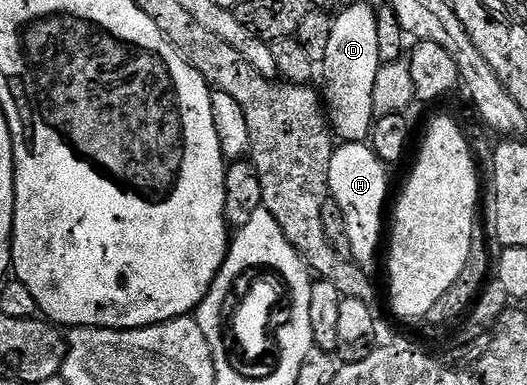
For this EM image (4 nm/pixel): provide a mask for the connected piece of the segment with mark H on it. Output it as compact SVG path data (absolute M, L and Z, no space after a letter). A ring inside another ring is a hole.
M347 142L341 145L338 145L334 149L333 155L331 156L331 172L329 173L329 193L331 195L332 201L335 201L339 204L339 208L343 212L343 216L347 220L347 240L349 241L349 254L351 255L353 261L359 262L362 264L369 264L369 261L377 254L377 249L382 249L383 246L383 234L381 238L381 217L385 214L385 197L389 194L389 178L385 175L385 170L387 170L386 163L382 162L378 158L377 153L372 148L372 145L366 144L365 142Z

